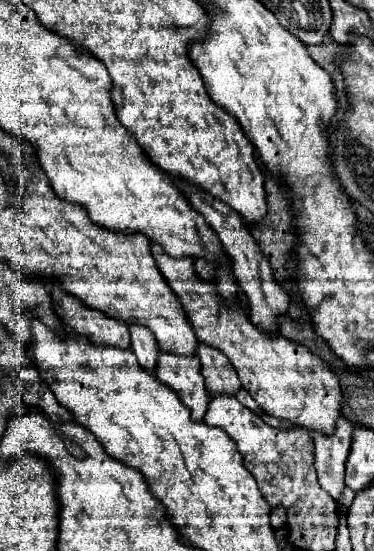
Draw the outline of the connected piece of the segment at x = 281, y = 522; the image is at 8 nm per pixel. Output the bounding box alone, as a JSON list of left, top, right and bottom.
[270,506,286,528]

